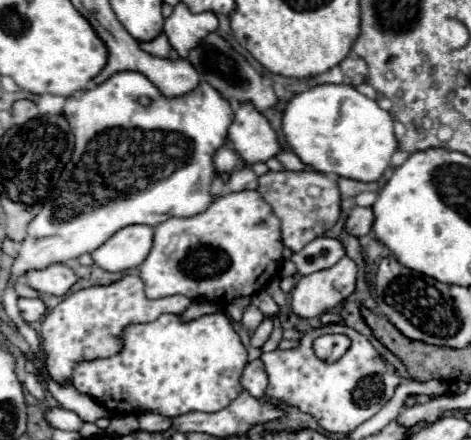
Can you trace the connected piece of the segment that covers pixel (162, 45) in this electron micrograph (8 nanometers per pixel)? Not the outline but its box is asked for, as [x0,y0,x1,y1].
[140,34,178,60]

